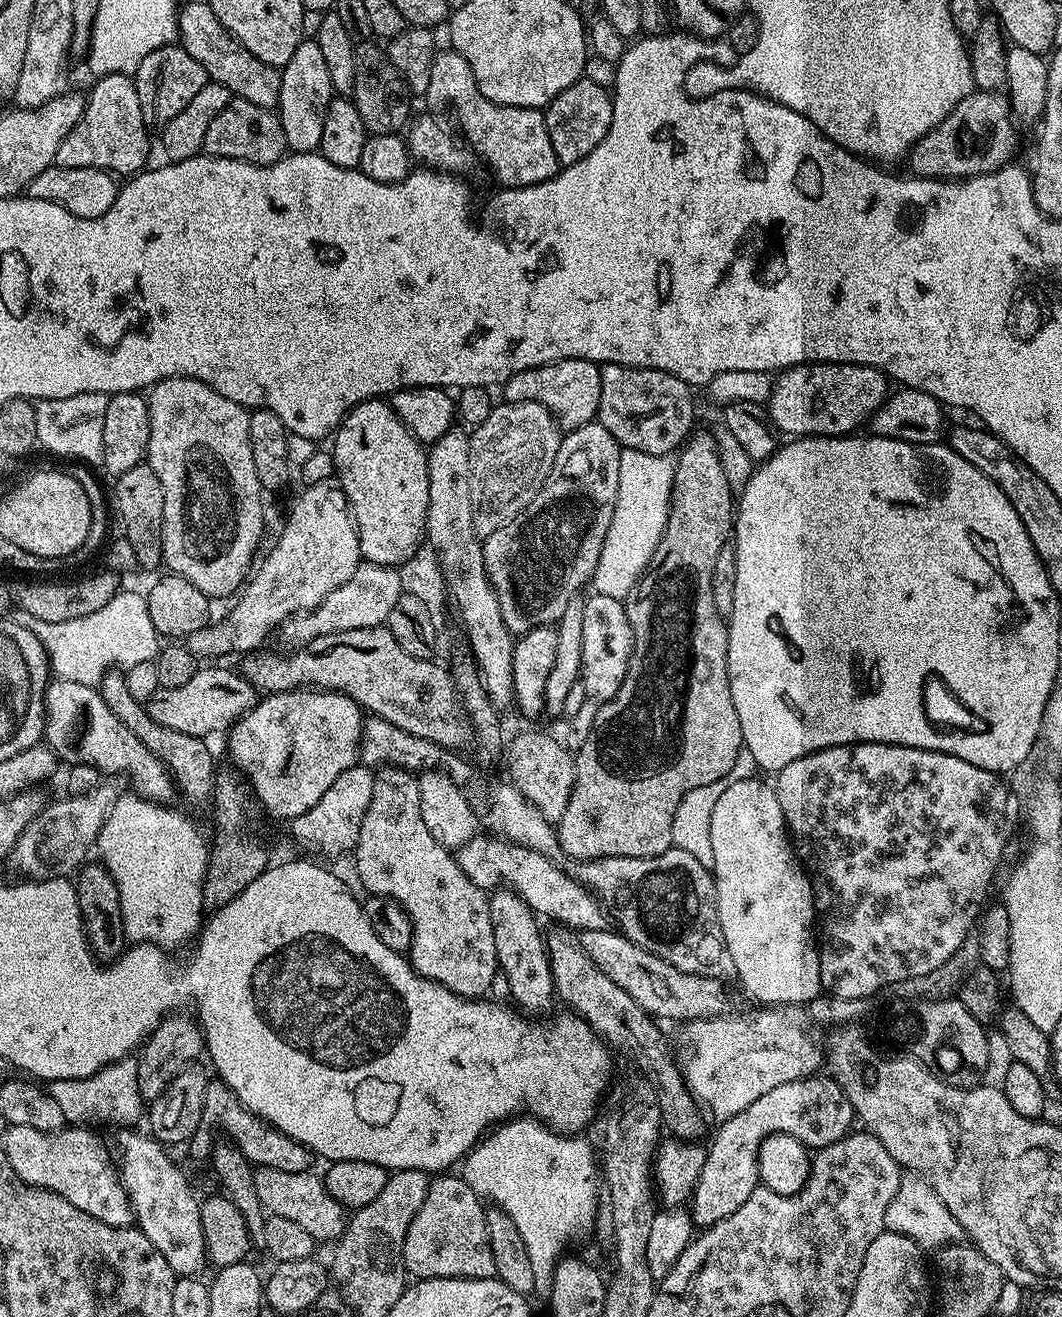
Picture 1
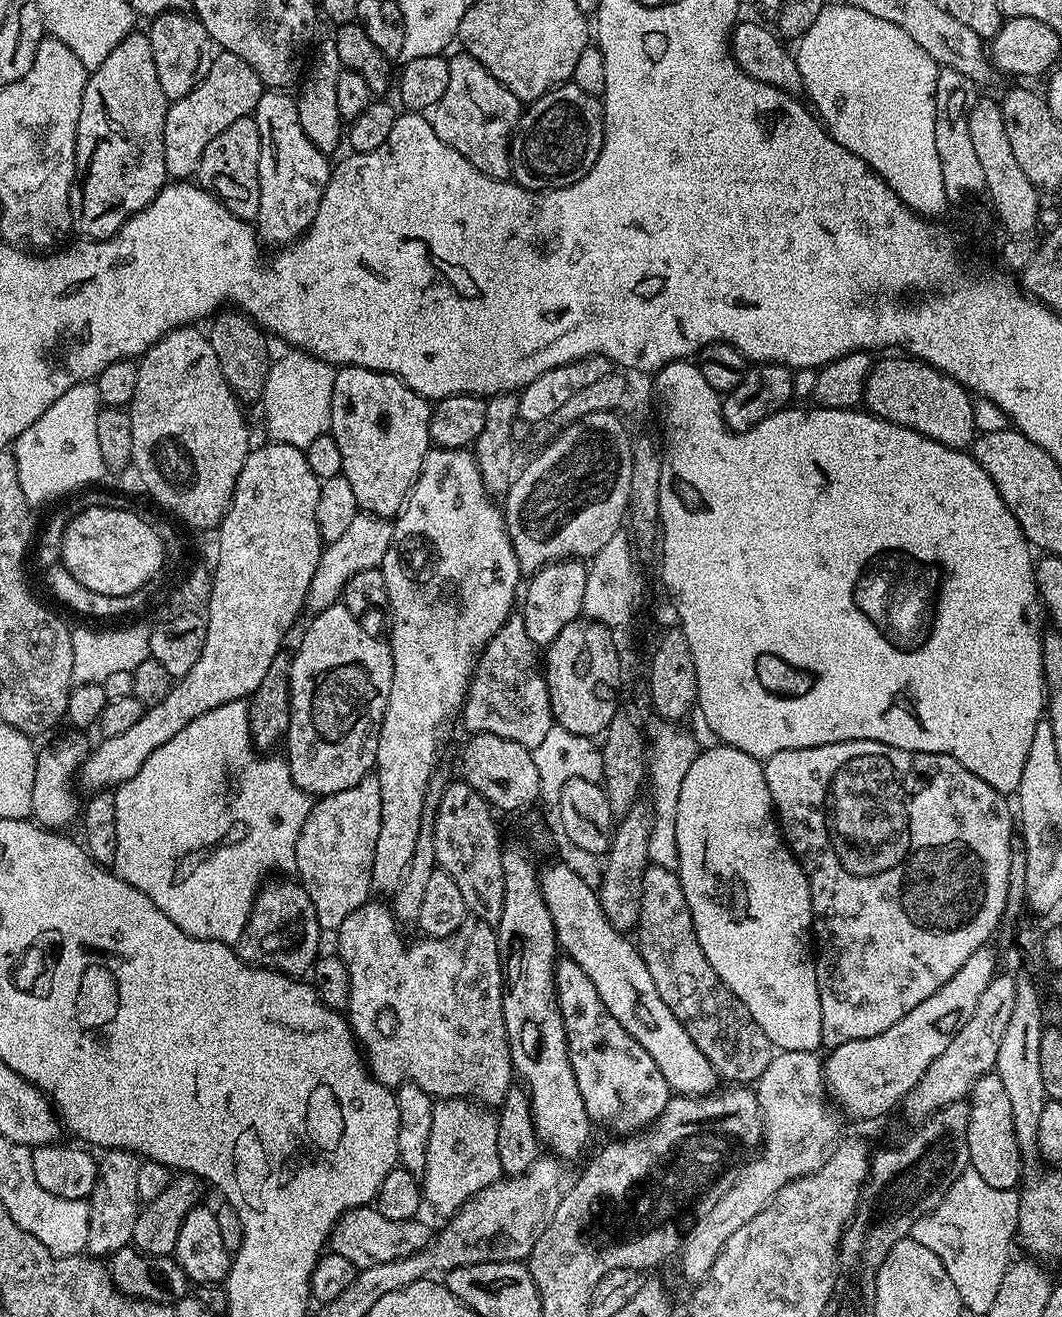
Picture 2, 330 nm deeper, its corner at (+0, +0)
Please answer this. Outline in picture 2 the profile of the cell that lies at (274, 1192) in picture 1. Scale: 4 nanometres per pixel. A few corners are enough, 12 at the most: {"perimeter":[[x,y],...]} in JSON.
{"perimeter":[[375,1206],[344,1213],[331,1251],[357,1270],[422,1251],[417,1218],[394,1222]]}

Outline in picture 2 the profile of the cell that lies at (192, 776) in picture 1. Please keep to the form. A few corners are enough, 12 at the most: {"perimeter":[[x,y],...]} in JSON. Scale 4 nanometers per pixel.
{"perimeter":[[265,883],[234,945],[247,964],[300,978],[321,955],[314,902]]}

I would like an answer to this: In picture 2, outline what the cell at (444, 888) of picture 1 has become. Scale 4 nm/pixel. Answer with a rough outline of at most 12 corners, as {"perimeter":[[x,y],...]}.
{"perimeter":[[387,903],[335,933],[372,1079],[503,1104],[493,925],[409,948]]}

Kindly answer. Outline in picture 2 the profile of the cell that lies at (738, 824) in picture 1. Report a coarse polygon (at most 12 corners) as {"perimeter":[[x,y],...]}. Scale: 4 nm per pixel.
{"perimeter":[[764,766],[678,794],[702,954],[773,1049],[821,1047],[812,895]]}

